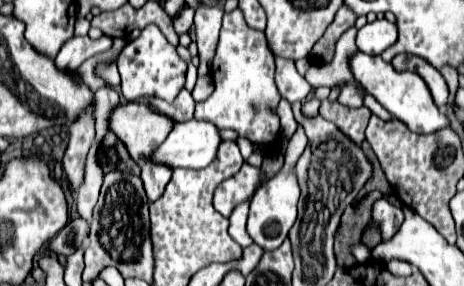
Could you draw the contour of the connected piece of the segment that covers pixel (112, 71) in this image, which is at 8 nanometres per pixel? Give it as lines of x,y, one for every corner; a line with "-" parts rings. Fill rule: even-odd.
116,59
112,61
106,61
106,63
98,63
96,65
96,75
102,77
106,81
106,85
120,85
120,75
118,75
118,69
116,69

